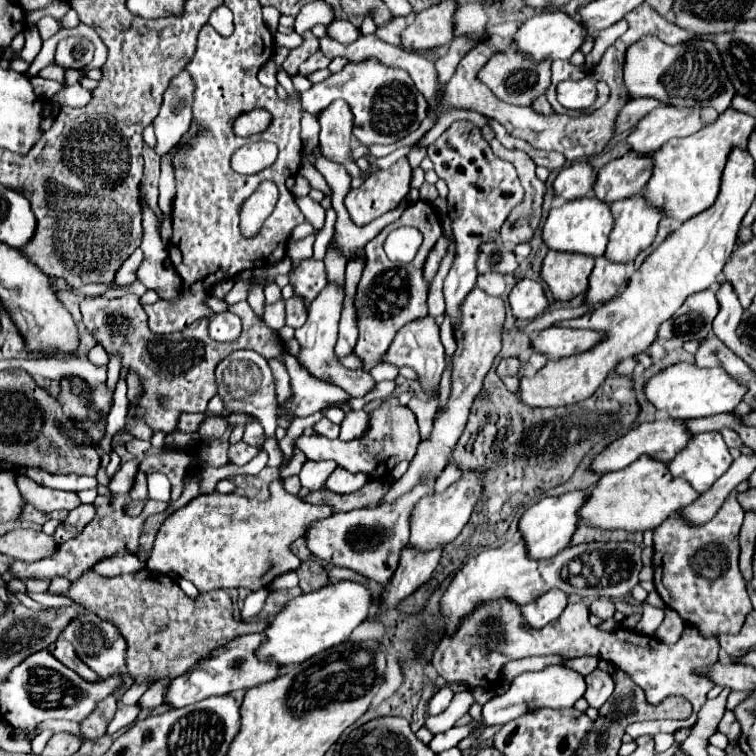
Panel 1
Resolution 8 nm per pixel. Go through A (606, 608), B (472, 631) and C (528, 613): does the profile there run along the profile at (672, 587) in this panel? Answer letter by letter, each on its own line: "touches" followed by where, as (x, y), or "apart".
A: apart
B: touches (699, 632)
C: apart

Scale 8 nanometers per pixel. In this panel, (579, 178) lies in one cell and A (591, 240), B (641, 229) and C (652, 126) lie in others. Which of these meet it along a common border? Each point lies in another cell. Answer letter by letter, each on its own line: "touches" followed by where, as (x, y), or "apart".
A: touches (577, 198)
B: apart
C: apart

